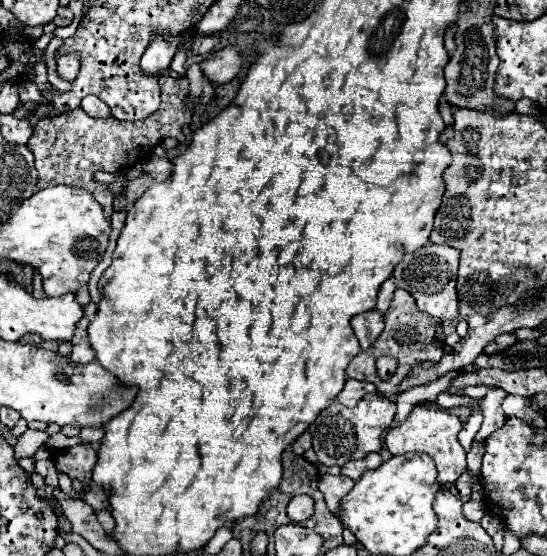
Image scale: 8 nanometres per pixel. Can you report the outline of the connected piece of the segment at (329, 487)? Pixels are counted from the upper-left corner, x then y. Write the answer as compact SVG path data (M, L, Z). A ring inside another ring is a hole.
M324 474L322 478L320 478L320 484L318 484L318 488L320 488L320 492L324 494L324 500L326 500L326 504L328 504L328 508L330 508L330 512L332 514L340 514L340 500L352 490L352 486L354 486L356 482L352 480L352 478L348 478L348 476L332 476L332 474Z

